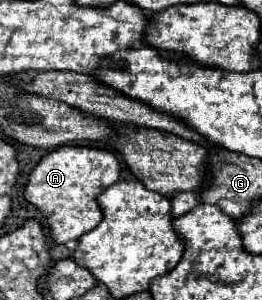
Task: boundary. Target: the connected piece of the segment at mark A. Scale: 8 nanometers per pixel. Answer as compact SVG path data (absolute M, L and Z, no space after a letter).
M59 146L47 156L43 156L41 162L31 172L29 182L25 186L25 200L35 204L47 216L47 224L53 240L65 244L67 240L81 238L85 232L93 230L101 222L103 212L101 206L97 204L97 196L105 192L109 186L113 186L119 178L121 178L121 162L113 150L93 148L93 146Z

